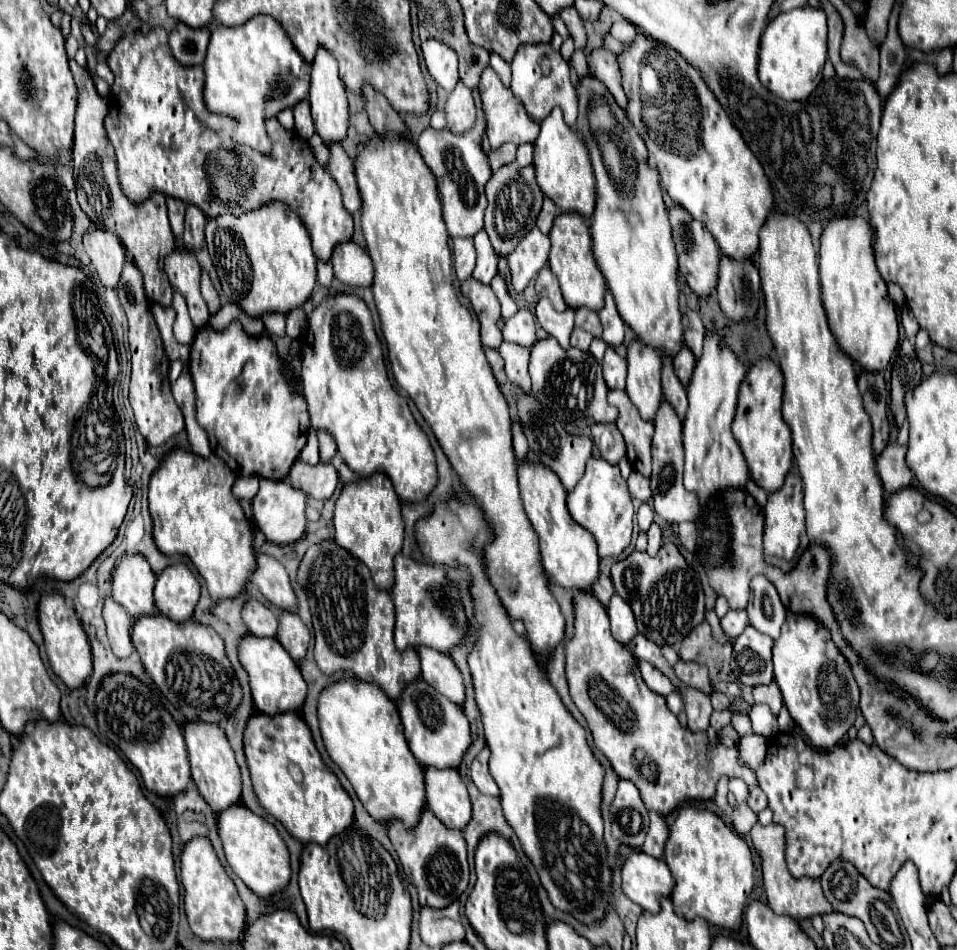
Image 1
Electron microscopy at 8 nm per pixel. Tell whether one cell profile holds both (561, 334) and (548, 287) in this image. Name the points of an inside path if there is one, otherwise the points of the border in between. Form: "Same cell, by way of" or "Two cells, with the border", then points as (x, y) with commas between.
Two cells, with the border (539, 296), (543, 296), (549, 299), (549, 301), (553, 304), (553, 307), (557, 311), (565, 311), (565, 309), (567, 309), (568, 306)

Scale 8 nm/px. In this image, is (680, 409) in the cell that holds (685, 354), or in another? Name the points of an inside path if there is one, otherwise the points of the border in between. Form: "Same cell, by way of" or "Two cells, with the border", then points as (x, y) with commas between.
Two cells, with the border (672, 358), (672, 364), (675, 375), (681, 380), (681, 383), (686, 388)

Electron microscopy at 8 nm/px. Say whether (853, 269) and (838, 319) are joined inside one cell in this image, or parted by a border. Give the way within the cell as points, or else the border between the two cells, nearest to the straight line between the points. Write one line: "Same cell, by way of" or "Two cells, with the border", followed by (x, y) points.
Same cell, by way of (835, 317)

